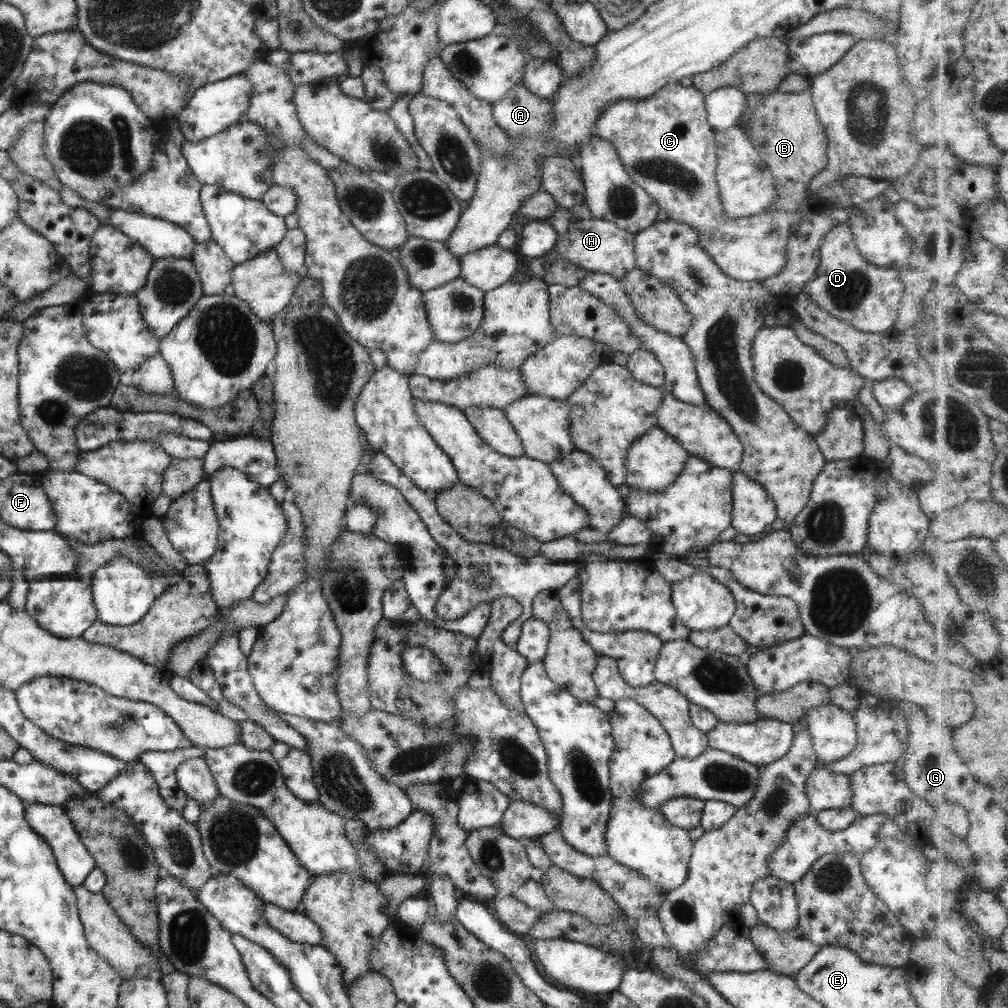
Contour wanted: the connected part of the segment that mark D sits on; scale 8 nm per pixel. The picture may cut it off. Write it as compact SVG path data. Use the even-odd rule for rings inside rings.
M848 222L832 227L832 230L823 236L818 256L821 261L815 277L806 283L803 290L810 295L810 300L821 310L850 323L850 326L854 326L860 332L892 333L898 312L906 304L906 286L900 273L894 269L870 264L860 254Z

